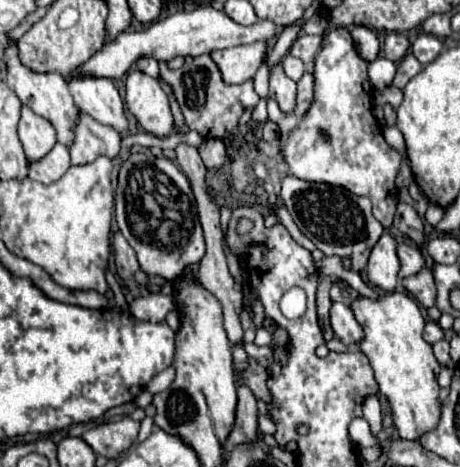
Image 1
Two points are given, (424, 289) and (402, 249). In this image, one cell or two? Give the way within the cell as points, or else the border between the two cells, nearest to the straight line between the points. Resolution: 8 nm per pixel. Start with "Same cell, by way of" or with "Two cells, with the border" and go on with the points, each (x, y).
Two cells, with the border (400, 281), (403, 278), (406, 278), (407, 276), (413, 276), (413, 274), (417, 274), (417, 272), (419, 272), (421, 268), (424, 268), (428, 264)

